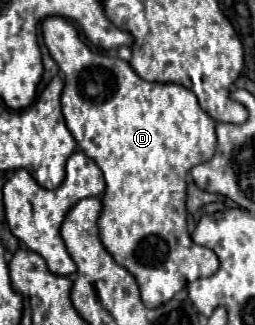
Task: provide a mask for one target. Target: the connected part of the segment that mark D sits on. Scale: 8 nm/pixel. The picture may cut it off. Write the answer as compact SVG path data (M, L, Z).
M46 17L42 21L42 37L52 59L64 73L62 113L66 125L82 151L94 159L104 173L106 189L98 219L100 241L114 261L136 277L142 303L146 307L160 307L170 301L174 293L184 289L186 283L210 277L218 269L216 253L208 247L196 245L190 239L188 229L184 235L186 175L194 165L204 163L214 155L216 123L200 109L198 99L190 89L176 83L148 83L134 73L130 63L90 51L90 47L80 39L76 27L62 17Z

